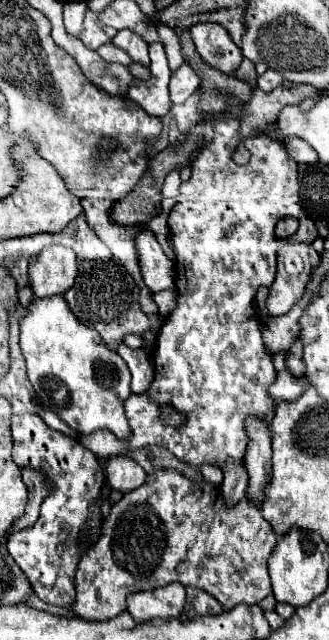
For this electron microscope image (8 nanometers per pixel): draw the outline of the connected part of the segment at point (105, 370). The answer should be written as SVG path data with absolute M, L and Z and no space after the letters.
M62 297L34 299L20 321L20 347L38 399L70 429L78 435L106 429L118 439L130 439L132 431L124 413L124 401L132 393L128 365L114 349L108 349L94 329L68 313Z

